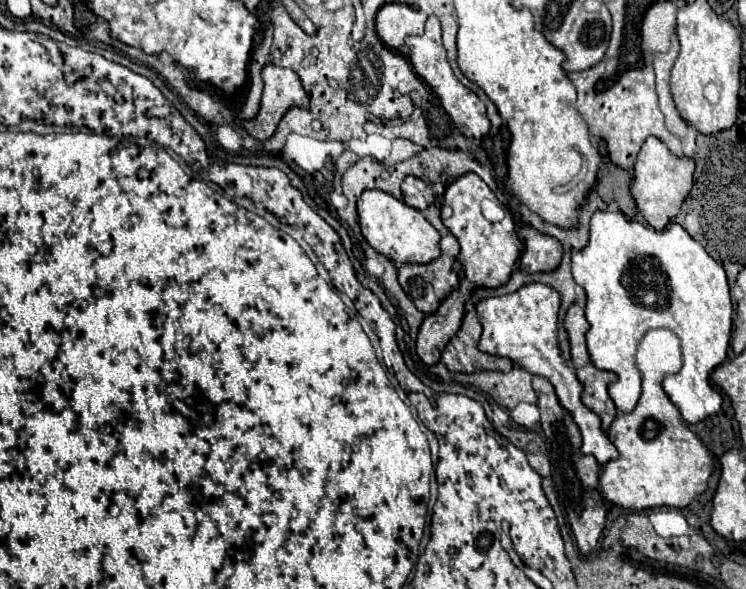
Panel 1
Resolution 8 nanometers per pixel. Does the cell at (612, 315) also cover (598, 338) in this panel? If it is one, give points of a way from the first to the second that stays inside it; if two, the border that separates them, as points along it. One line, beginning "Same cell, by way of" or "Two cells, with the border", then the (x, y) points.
Same cell, by way of (601, 327)

